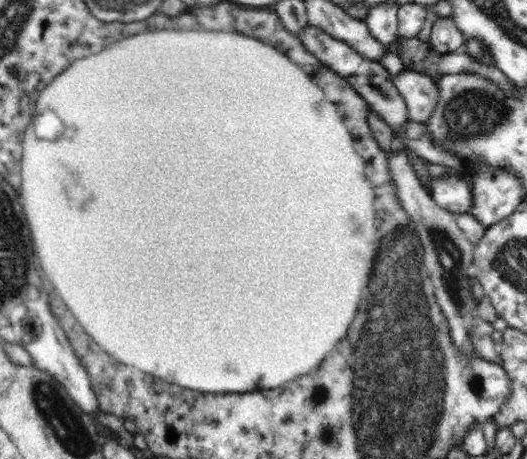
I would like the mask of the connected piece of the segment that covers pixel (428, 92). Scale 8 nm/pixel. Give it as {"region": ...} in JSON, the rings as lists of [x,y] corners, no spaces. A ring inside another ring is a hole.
{"region":[[[401,71],[392,77],[392,83],[404,97],[410,121],[425,125],[439,101],[435,80],[418,71]]]}

